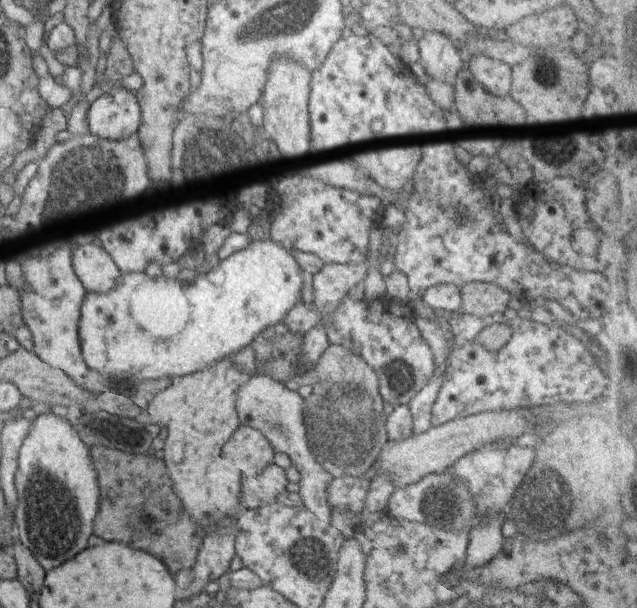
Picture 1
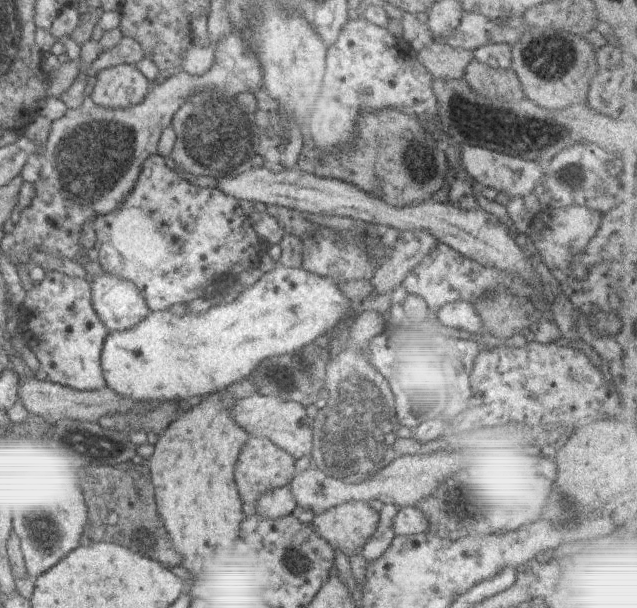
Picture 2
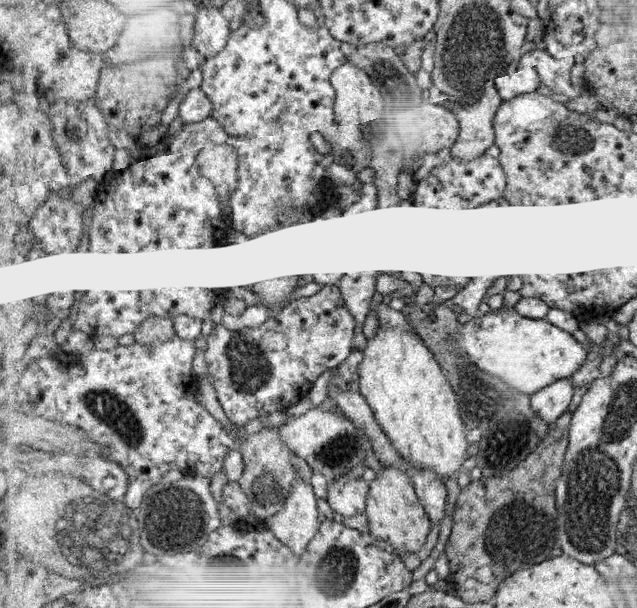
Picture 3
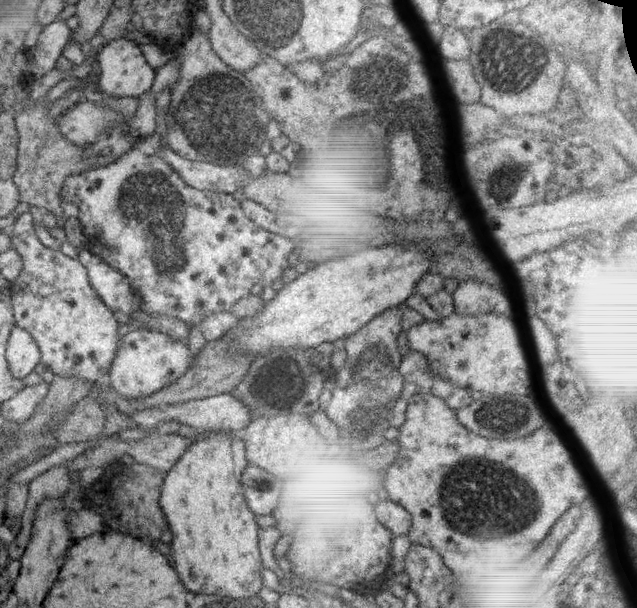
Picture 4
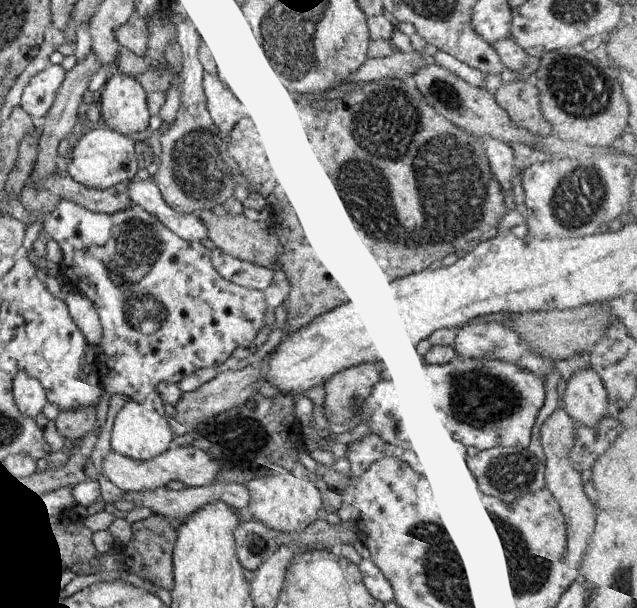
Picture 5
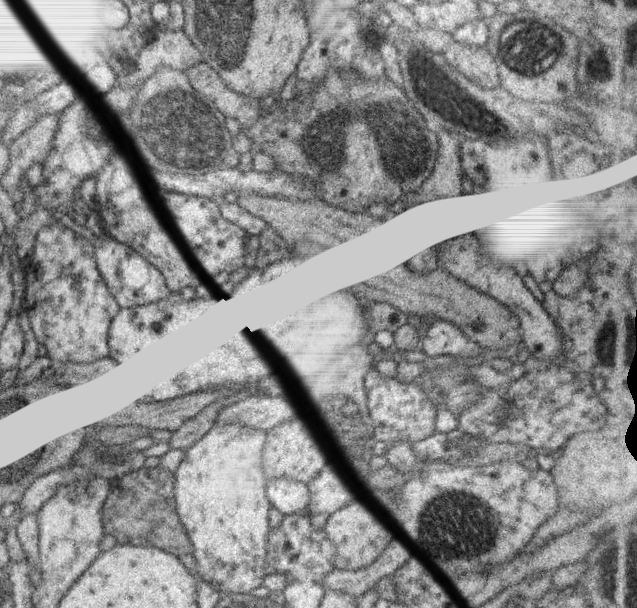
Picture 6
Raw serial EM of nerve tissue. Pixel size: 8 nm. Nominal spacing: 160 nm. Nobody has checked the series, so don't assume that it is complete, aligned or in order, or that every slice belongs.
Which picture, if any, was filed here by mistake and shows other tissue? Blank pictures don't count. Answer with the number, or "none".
none

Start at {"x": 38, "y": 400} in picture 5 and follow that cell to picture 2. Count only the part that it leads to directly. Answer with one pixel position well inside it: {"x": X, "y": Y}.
{"x": 3, "y": 395}

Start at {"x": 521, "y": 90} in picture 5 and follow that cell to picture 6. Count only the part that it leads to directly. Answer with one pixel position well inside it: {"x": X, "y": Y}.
{"x": 477, "y": 64}

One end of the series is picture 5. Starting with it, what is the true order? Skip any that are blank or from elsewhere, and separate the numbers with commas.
5, 4, 6, 2, 1, 3

